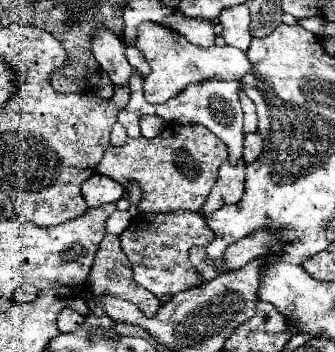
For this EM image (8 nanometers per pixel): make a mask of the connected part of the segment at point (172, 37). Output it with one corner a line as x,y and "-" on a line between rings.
145,22
137,30
137,40
133,42
137,48
143,50
145,60
151,66
151,74
145,76
143,82
143,94
149,104
165,104
165,100
171,100
177,96
177,92
183,92
189,84
197,84
199,80
241,80
251,70
251,60
247,52
233,48
233,46
215,46
215,48
197,48
189,44
179,32
161,28
153,22

